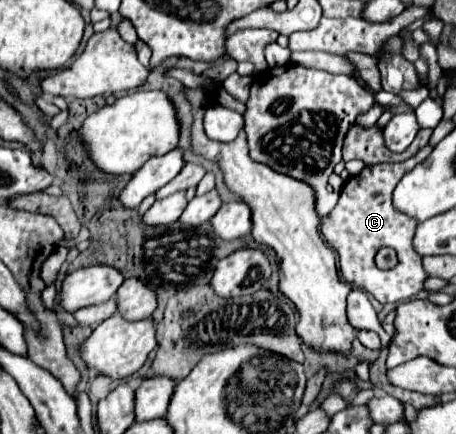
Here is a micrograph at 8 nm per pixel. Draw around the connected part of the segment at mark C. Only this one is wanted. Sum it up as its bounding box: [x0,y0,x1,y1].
[321,145,433,303]

